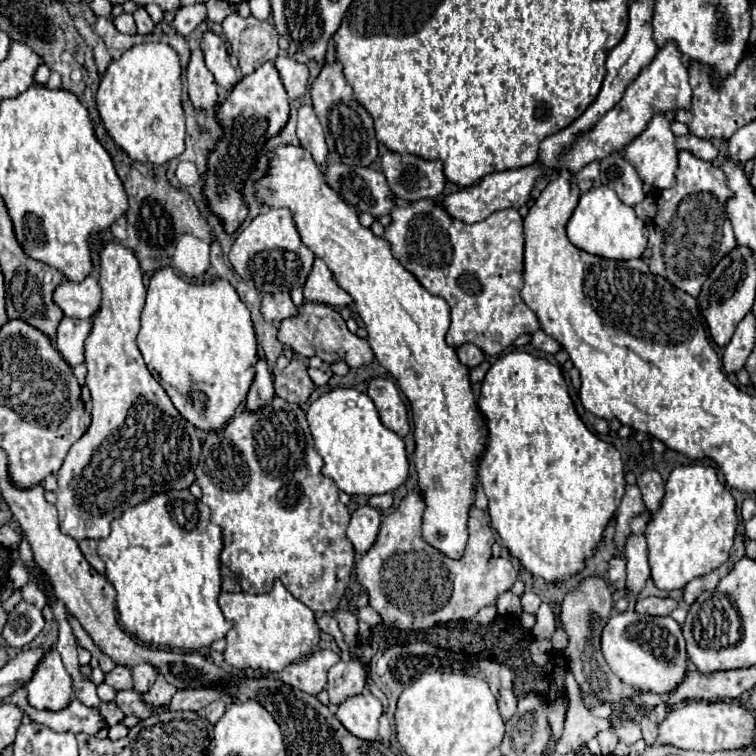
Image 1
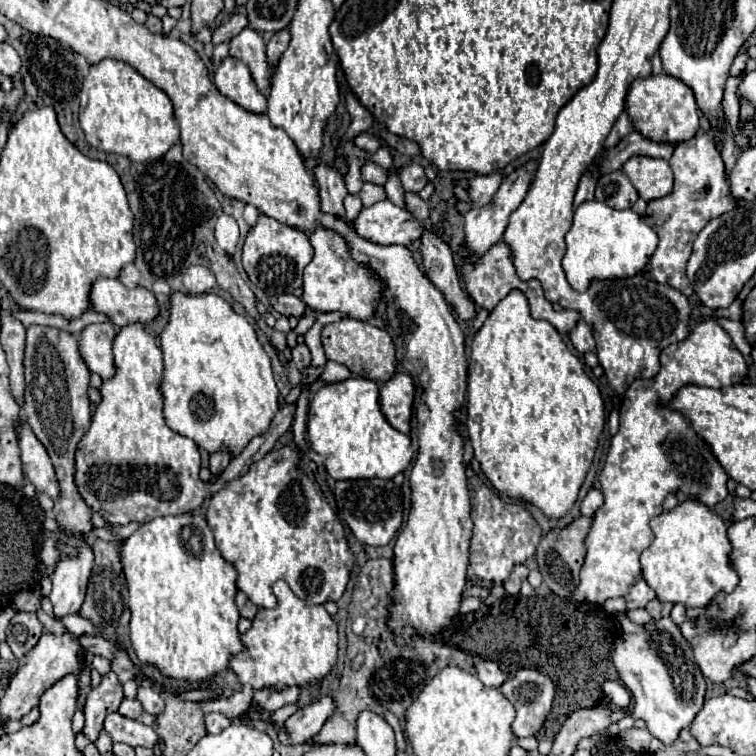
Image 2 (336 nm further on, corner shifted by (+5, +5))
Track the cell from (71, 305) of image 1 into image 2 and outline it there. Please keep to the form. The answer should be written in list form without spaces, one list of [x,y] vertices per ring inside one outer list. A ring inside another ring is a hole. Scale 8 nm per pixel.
[[[97,278],[89,292],[89,306],[93,312],[105,314],[115,328],[139,320],[151,322],[157,312],[157,300],[147,288],[127,288],[117,278]]]

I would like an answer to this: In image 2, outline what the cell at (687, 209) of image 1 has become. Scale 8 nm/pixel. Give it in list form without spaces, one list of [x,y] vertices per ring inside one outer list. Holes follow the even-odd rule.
[[[711,130],[705,136],[699,138],[695,136],[691,140],[679,142],[669,160],[669,166],[675,174],[675,186],[671,194],[651,200],[645,212],[645,224],[647,226],[651,224],[651,228],[659,236],[659,246],[649,258],[645,266],[645,274],[657,280],[659,284],[669,284],[675,290],[683,292],[685,296],[691,296],[693,288],[687,280],[685,266],[691,256],[693,242],[709,220],[721,216],[723,212],[733,210],[737,204],[729,194],[721,154],[717,152],[715,144],[711,144]]]

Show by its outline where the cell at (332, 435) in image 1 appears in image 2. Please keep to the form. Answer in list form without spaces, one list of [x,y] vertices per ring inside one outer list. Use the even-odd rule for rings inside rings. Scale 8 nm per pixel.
[[[361,376],[325,384],[317,390],[309,402],[307,438],[311,450],[323,456],[325,470],[333,480],[391,480],[403,472],[413,458],[411,438],[391,428],[381,414],[377,382]]]

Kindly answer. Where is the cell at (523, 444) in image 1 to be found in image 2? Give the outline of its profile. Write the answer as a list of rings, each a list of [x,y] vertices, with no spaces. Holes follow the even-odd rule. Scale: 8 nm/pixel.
[[[519,290],[503,298],[475,334],[469,356],[465,426],[481,472],[501,496],[521,498],[537,506],[547,518],[569,514],[593,464],[605,426],[605,408],[581,360],[565,346],[559,332],[547,320],[531,318],[527,298]]]

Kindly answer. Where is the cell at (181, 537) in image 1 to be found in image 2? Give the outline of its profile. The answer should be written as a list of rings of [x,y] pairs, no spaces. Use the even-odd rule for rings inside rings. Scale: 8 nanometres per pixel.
[[[185,512],[177,516],[159,516],[145,522],[121,544],[121,564],[129,590],[131,644],[143,664],[159,668],[169,678],[201,682],[225,670],[231,654],[243,650],[237,632],[237,572],[217,550],[213,532],[203,518],[197,518],[193,512]]]

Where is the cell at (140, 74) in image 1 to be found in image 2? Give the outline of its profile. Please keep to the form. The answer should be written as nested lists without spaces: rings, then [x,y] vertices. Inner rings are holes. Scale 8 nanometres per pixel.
[[[105,58],[91,66],[91,72],[83,82],[79,122],[91,146],[127,156],[131,162],[157,160],[179,142],[179,126],[169,96],[121,60]]]

